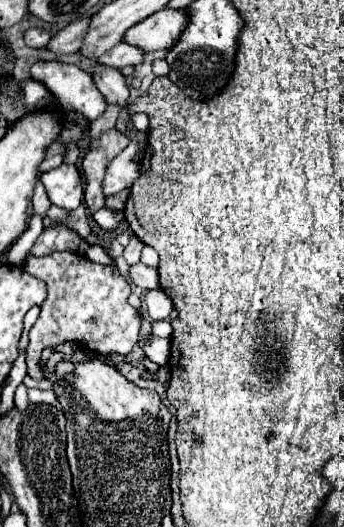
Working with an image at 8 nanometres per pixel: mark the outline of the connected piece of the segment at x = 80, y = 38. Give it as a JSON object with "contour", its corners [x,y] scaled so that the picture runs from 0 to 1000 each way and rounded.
{"contour":[[[250,30],[238,38],[221,38],[209,46],[198,46],[186,57],[174,57],[151,80],[140,83],[140,91],[163,102],[209,102],[209,99],[227,99],[238,80],[244,80],[244,65],[256,61],[256,49],[262,49],[262,38],[267,30]]]}

